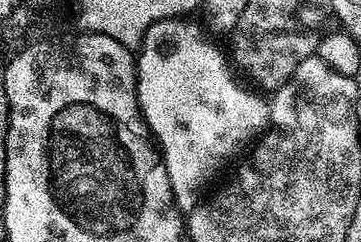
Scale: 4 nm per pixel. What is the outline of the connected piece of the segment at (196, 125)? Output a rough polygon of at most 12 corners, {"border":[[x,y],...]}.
{"border":[[196,21],[153,24],[137,103],[182,212],[271,125]]}

